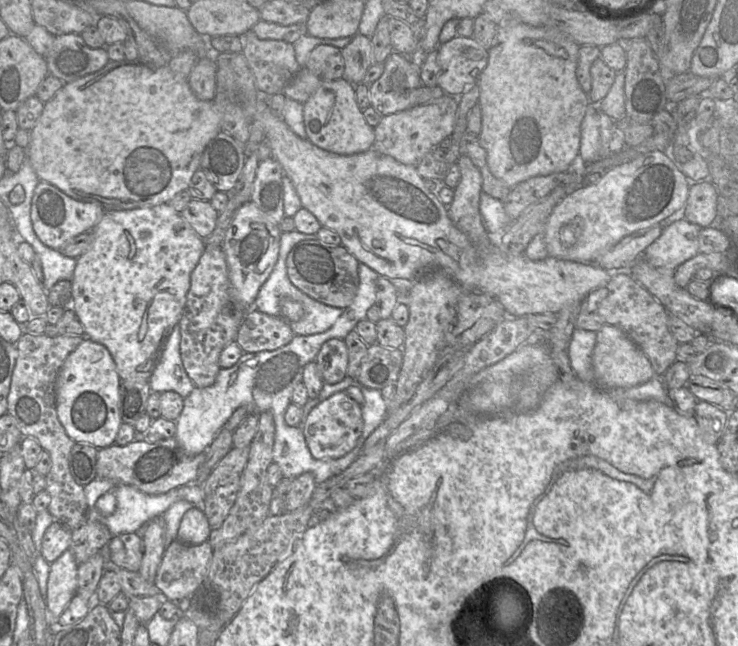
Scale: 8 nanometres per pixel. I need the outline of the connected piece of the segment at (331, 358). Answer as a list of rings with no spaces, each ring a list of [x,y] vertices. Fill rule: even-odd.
[[[333,338],[323,343],[315,360],[324,383],[336,384],[347,376],[348,350],[344,339]]]

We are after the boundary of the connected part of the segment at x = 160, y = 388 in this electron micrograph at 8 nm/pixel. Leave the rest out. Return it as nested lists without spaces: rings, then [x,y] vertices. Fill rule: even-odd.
[[[177,324],[165,341],[160,357],[152,371],[149,384],[152,392],[175,391],[183,398],[195,388],[182,363],[181,331]]]

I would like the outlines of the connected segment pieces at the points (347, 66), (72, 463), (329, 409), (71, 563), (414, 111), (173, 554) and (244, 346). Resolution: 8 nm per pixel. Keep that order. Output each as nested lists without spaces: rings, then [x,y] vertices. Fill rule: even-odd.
[[[357,33],[341,53],[344,78],[354,85],[361,83],[368,68],[375,64],[371,37]]]
[[[76,442],[70,451],[69,469],[74,480],[85,486],[97,477],[98,448],[89,443]]]
[[[340,391],[313,408],[306,421],[301,423],[311,455],[319,460],[337,459],[350,452],[363,429],[361,405],[346,392]]]
[[[70,548],[50,564],[46,607],[57,618],[77,593],[78,566]]]
[[[445,94],[426,104],[382,116],[378,125],[374,127],[375,141],[372,148],[403,164],[416,166],[432,148],[437,147],[443,139],[452,135],[458,98]]]
[[[174,540],[164,552],[154,585],[168,600],[193,598],[206,580],[213,551],[208,541],[192,545]]]
[[[251,308],[245,314],[235,341],[244,352],[260,352],[276,350],[288,344],[294,336],[284,317]]]

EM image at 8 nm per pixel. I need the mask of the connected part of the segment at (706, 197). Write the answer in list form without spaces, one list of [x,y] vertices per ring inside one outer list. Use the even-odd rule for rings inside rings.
[[[709,182],[692,184],[684,205],[684,219],[702,229],[713,226],[718,221],[718,192]]]

